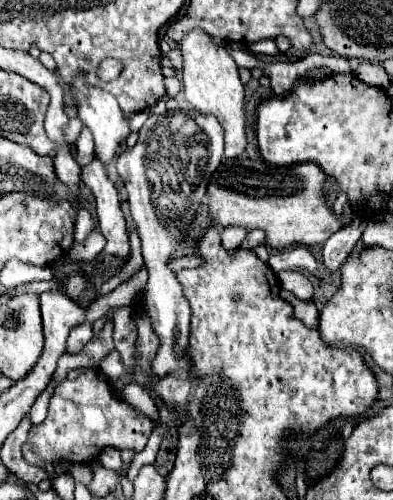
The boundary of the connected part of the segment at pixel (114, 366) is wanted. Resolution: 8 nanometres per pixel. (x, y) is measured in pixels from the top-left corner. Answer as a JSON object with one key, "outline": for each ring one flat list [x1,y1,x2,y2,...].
{"outline":[[116,350,110,352,99,365,101,371,110,378,118,378,124,374,124,366]]}

